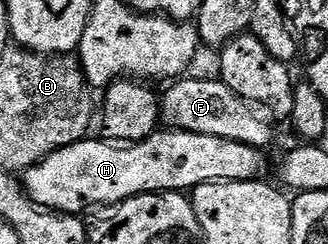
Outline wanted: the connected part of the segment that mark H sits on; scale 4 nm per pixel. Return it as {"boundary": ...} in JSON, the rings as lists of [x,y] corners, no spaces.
{"boundary":[[[164,128],[152,133],[144,141],[112,143],[106,139],[91,140],[84,139],[61,147],[22,174],[24,189],[39,208],[57,213],[83,215],[86,214],[86,209],[95,209],[98,205],[114,207],[122,201],[146,193],[178,193],[214,181],[257,181],[268,176],[268,154],[264,150],[235,142],[233,139],[217,139],[217,135],[197,135],[180,129]]]}

